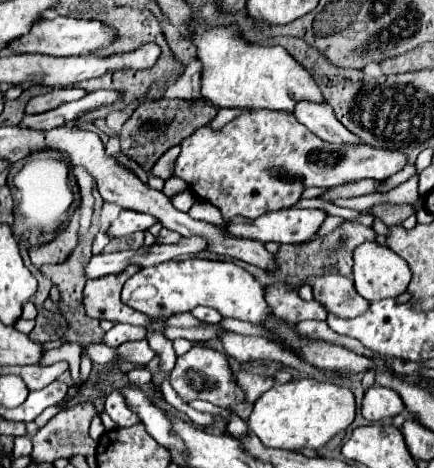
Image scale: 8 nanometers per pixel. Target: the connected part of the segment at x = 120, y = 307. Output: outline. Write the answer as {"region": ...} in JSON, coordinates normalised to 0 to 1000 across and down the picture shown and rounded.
{"region":[[[300,566],[300,571],[290,571],[290,579],[281,579],[272,588],[244,588],[235,596],[198,605],[194,643],[189,643],[198,673],[217,677],[217,682],[249,682],[258,690],[332,694],[336,677],[318,673],[313,665],[300,665],[300,656],[290,656],[290,647],[281,647],[281,639],[276,639],[281,609],[318,575],[323,575],[318,566]]]}

